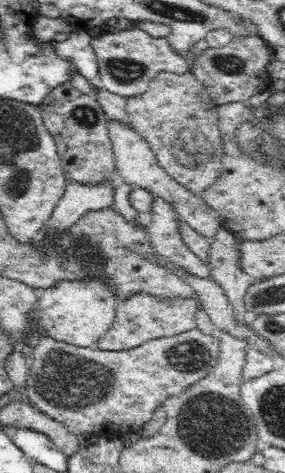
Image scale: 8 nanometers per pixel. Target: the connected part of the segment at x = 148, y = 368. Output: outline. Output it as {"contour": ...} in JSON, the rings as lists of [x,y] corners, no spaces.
{"contour":[[[197,327],[181,335],[148,341],[127,351],[104,351],[94,346],[80,347],[45,336],[33,347],[32,366],[21,391],[42,414],[64,423],[74,434],[92,433],[103,437],[107,425],[108,430],[135,431],[153,419],[156,409],[166,399],[180,395],[186,388],[204,379],[220,356],[220,347],[221,341],[217,334],[205,335]]]}

